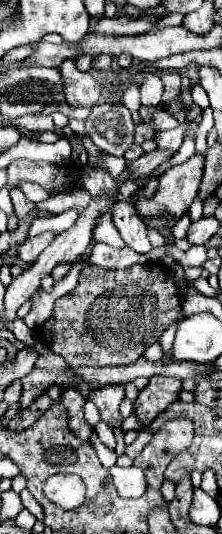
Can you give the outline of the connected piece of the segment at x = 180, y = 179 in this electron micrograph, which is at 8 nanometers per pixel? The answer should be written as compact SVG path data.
M194 155L186 163L170 167L166 173L160 175L158 191L152 199L140 201L136 207L142 215L158 215L162 211L168 211L174 219L170 227L182 217L182 213L188 211L192 199L198 193L198 185L202 179L204 169L204 157Z

